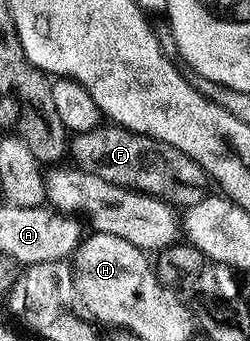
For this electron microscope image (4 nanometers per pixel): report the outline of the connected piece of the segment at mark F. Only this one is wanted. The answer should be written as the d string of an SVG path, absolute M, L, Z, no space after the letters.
M100 124L91 131L79 131L74 133L67 142L67 154L72 165L83 172L91 172L99 176L99 180L107 180L111 184L119 184L128 190L137 190L141 194L150 194L159 200L168 202L174 208L184 208L191 204L199 204L202 198L206 197L205 182L207 175L191 156L179 152L171 144L163 144L146 134L136 134L125 130L116 124Z

